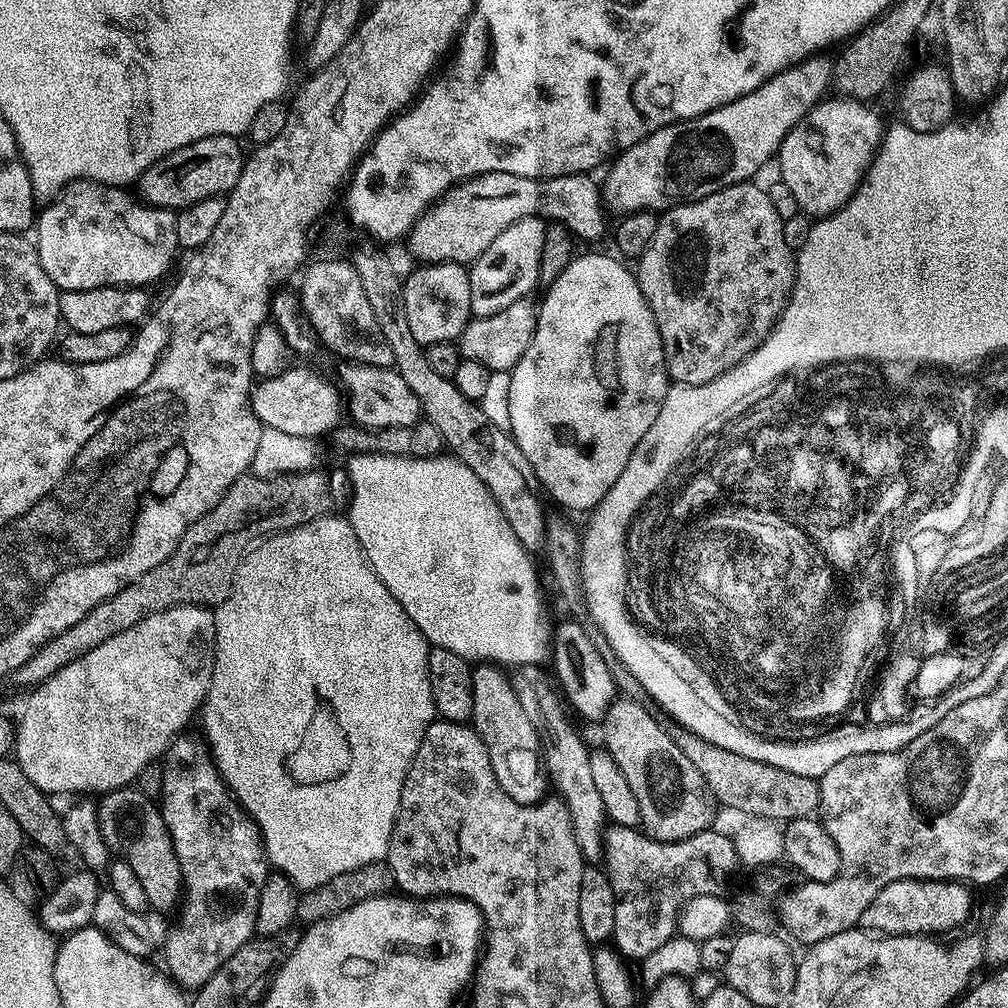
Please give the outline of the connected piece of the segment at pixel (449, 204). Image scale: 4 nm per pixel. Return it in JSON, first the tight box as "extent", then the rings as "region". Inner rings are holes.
{"extent":[412,172,608,265],"region":[[[491,172],[465,180],[445,193],[412,228],[412,252],[420,262],[471,265],[482,250],[486,250],[486,246],[506,230],[506,226],[514,226],[518,218],[537,215],[543,200],[543,215],[553,216],[556,219],[553,221],[567,228],[577,241],[600,240],[608,224],[604,217],[606,204],[602,199],[601,185],[597,181],[595,184],[592,178],[588,174],[570,174],[541,183],[518,174]]]}

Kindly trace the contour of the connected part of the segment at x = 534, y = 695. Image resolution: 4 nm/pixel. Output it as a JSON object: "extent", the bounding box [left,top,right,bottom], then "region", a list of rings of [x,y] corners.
{"extent":[511,664,609,866],"region":[[[535,664],[517,667],[511,673],[512,685],[518,694],[518,702],[522,702],[522,710],[526,710],[526,718],[530,718],[534,730],[538,730],[544,766],[551,783],[555,789],[557,786],[558,789],[556,790],[570,810],[578,850],[584,855],[584,859],[589,865],[596,866],[605,859],[604,835],[609,818],[602,806],[602,797],[598,795],[598,789],[596,789],[590,774],[592,752],[590,748],[584,745],[579,734],[572,729],[567,716],[564,714],[566,710],[562,705],[561,697],[558,695],[550,676],[550,681],[548,681],[548,676],[543,672],[544,670],[543,667]]]}

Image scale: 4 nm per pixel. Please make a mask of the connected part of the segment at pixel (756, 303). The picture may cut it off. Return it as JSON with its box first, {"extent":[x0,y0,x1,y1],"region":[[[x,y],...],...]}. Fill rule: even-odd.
{"extent":[634,182,796,384],"region":[[[745,182],[726,186],[714,194],[706,194],[706,198],[698,198],[694,202],[676,204],[660,216],[658,230],[654,230],[654,238],[650,238],[650,246],[638,257],[634,275],[650,310],[654,314],[654,322],[658,322],[658,334],[662,338],[662,350],[666,358],[669,381],[677,384],[705,384],[730,370],[738,362],[742,362],[768,336],[768,331],[776,324],[776,319],[788,305],[792,296],[792,287],[796,281],[796,258],[794,248],[788,245],[788,236],[784,233],[786,221],[774,210],[774,202],[770,202],[767,191],[759,188],[756,182]]]}

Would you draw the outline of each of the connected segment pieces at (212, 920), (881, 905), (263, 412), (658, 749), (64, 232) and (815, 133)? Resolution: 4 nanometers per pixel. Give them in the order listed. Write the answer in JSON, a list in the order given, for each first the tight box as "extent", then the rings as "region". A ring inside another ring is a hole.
[{"extent":[158,738,270,990],"region":[[[177,738],[168,747],[163,761],[164,782],[158,804],[163,811],[165,830],[173,839],[174,852],[181,863],[185,904],[188,902],[184,908],[184,928],[176,928],[169,934],[168,941],[165,944],[163,941],[162,952],[164,948],[164,960],[168,963],[167,975],[181,989],[195,990],[201,988],[247,940],[253,939],[258,898],[270,874],[270,865],[264,854],[260,829],[225,786],[216,763],[212,761],[211,751],[199,739],[184,739]]]},{"extent":[859,880,972,936],"region":[[[899,880],[882,886],[874,894],[874,902],[862,910],[859,927],[876,934],[890,936],[923,936],[948,934],[951,928],[964,924],[972,912],[969,885],[955,880]]]},{"extent":[250,366,342,438],"region":[[[293,366],[274,378],[260,380],[253,387],[250,393],[252,409],[265,428],[282,430],[282,434],[321,438],[342,420],[342,396],[337,385],[333,381],[332,384],[308,368]]]},{"extent":[603,698,713,842],"region":[[[616,698],[604,715],[603,747],[618,762],[618,770],[630,782],[630,790],[634,790],[634,798],[638,798],[638,810],[643,831],[656,840],[675,842],[676,840],[689,840],[694,834],[709,831],[712,820],[713,797],[704,784],[703,776],[699,770],[682,754],[682,750],[675,745],[674,738],[668,728],[664,729],[650,713],[644,709],[641,701],[631,698]]]},{"extent":[34,180,178,292],"region":[[[75,180],[64,188],[59,196],[51,201],[48,209],[39,213],[34,225],[34,243],[38,250],[38,258],[42,262],[42,270],[50,274],[50,278],[55,282],[57,288],[69,292],[70,290],[94,290],[95,288],[135,288],[137,286],[149,286],[155,282],[159,276],[164,276],[168,272],[168,267],[172,264],[172,259],[178,253],[178,234],[176,233],[176,212],[170,208],[155,208],[143,199],[131,196],[129,189],[115,184],[99,184],[96,180]]]},{"extent":[778,94,885,218],"region":[[[843,94],[834,96],[815,104],[794,125],[780,143],[778,153],[779,179],[790,186],[800,212],[811,218],[829,216],[855,194],[884,135],[885,125],[880,124],[880,116],[872,106]]]}]

